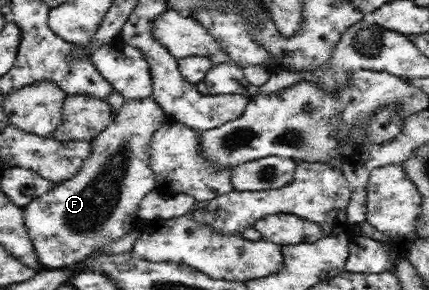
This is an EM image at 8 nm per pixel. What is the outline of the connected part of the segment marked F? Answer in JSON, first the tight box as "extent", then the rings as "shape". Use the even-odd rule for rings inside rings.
{"extent":[22,94,170,270],"shape":[[[153,94],[147,97],[124,98],[123,105],[112,111],[111,123],[88,142],[89,154],[83,158],[75,175],[57,184],[49,193],[35,197],[29,203],[22,205],[28,237],[41,268],[54,270],[74,266],[77,262],[82,262],[95,254],[111,239],[119,239],[129,230],[138,228],[134,218],[138,203],[150,189],[156,187],[155,173],[150,167],[150,146],[159,129],[170,121]]]}

